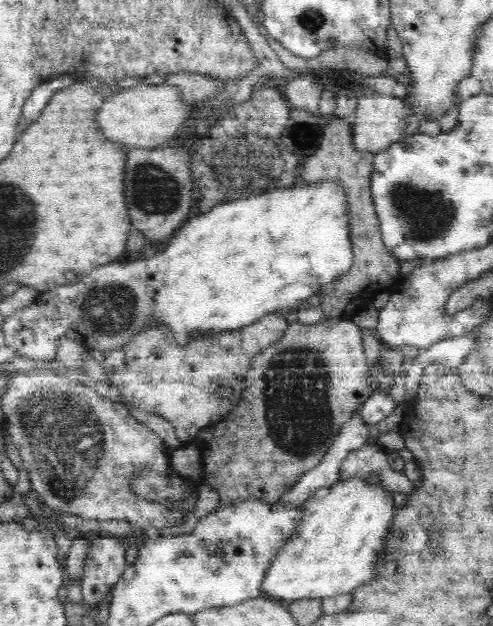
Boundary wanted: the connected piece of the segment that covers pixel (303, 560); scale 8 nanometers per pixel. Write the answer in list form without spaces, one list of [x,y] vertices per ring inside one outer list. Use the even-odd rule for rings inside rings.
[[[348,478],[345,481],[338,481],[334,485],[320,488],[314,495],[311,495],[304,502],[306,506],[306,513],[304,513],[304,521],[302,525],[298,527],[296,535],[292,536],[284,543],[282,549],[280,549],[278,556],[275,557],[274,561],[267,569],[266,576],[264,576],[263,583],[261,585],[261,590],[267,593],[268,597],[279,597],[282,601],[288,601],[289,604],[298,601],[298,599],[316,599],[316,597],[326,598],[334,597],[336,595],[344,595],[353,592],[358,585],[366,584],[369,579],[372,579],[375,574],[375,565],[377,559],[379,558],[380,552],[383,548],[383,539],[385,535],[388,535],[388,528],[394,519],[394,514],[396,513],[396,507],[392,503],[392,491],[387,489],[386,486],[382,485],[368,485],[364,478]]]

